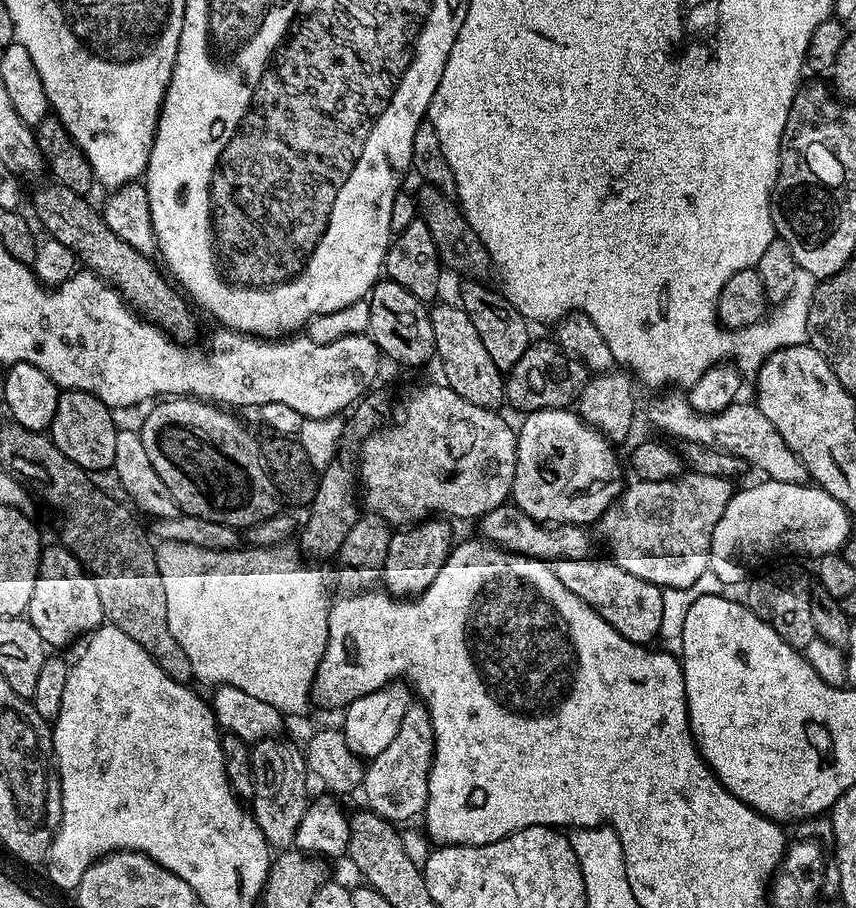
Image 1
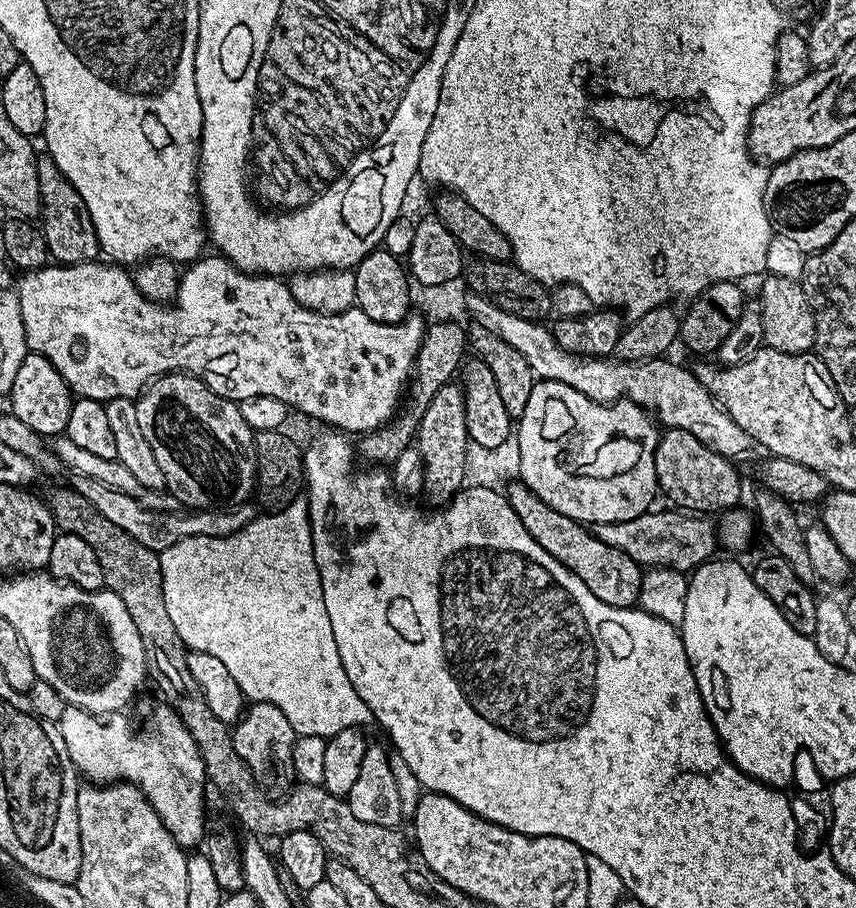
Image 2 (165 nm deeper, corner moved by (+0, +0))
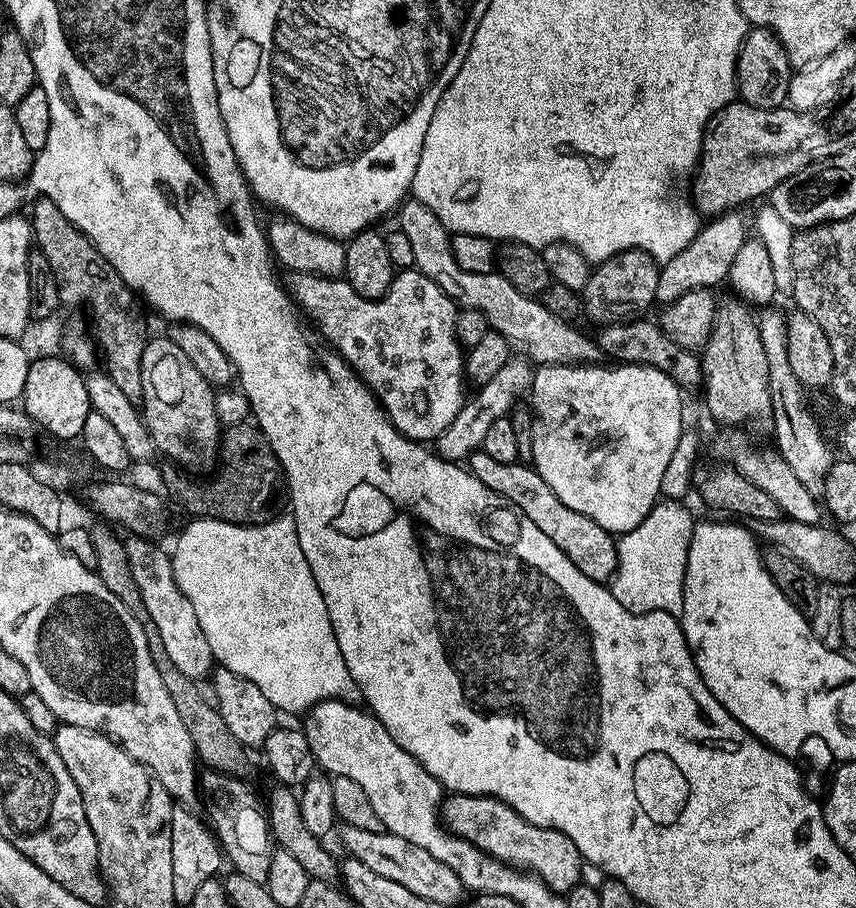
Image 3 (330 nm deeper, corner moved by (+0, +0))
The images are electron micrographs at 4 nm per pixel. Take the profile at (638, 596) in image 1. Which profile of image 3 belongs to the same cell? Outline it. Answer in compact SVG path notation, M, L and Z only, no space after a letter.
M482 450L468 457L466 467L474 478L478 478L478 482L482 482L482 486L494 490L509 500L518 511L526 514L526 518L530 518L530 522L534 522L534 526L538 526L538 530L542 530L542 534L546 534L546 538L550 538L550 542L554 542L554 546L558 546L558 550L562 550L562 554L566 554L566 558L570 558L570 562L574 562L574 566L578 566L586 578L608 582L615 576L618 554L613 533L586 518L586 514L570 510L570 506L566 506L566 502L562 502L562 498L558 498L550 486L546 486L535 468L527 463L497 462Z

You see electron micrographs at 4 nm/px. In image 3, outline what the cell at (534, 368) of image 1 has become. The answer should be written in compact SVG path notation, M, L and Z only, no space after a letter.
M637 248L614 254L609 260L592 268L583 297L583 315L589 316L596 326L621 324L645 315L651 304L657 303L656 291L660 277L660 264L650 254Z

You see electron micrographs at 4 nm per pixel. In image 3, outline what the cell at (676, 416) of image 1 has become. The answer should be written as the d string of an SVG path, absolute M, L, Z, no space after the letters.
M408 198L398 209L398 228L406 234L414 250L415 271L422 273L430 282L437 284L461 309L473 308L488 319L488 327L508 340L509 349L516 348L521 357L537 365L545 364L594 364L601 359L599 344L591 335L579 332L575 323L556 317L539 299L522 294L506 282L499 271L474 274L462 270L452 253L450 233L443 222L422 201Z

